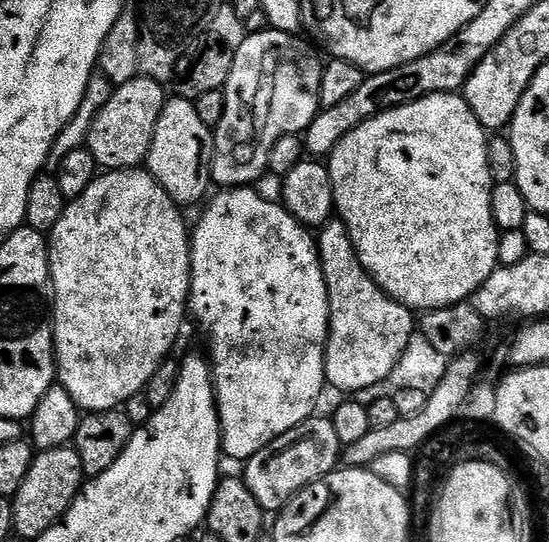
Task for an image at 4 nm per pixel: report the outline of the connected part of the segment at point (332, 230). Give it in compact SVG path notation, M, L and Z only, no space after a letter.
M332 219L323 225L317 234L316 244L330 304L330 331L326 338L326 384L331 390L334 388L346 393L342 395L358 395L361 389L370 389L389 378L408 347L409 337L416 330L416 317L411 310L387 297L364 271L342 220Z

